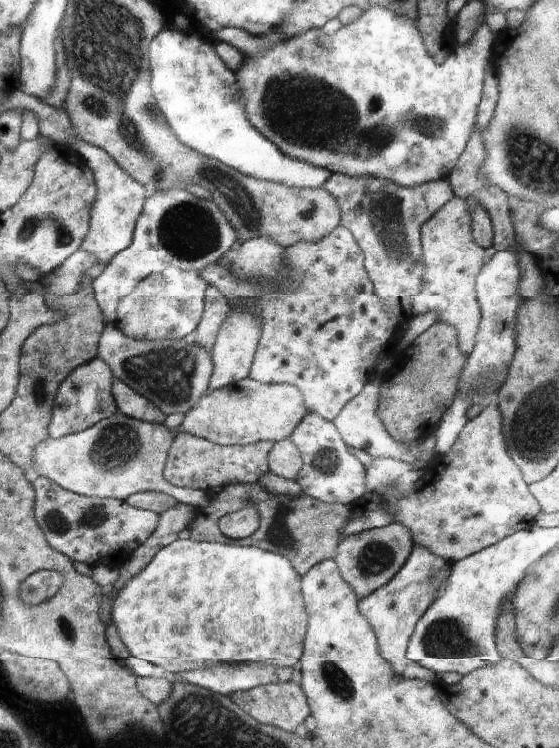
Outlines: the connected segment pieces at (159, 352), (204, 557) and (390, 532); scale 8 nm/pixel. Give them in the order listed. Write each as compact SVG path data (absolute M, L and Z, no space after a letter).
M105 323L100 334L97 357L106 362L114 374L112 396L120 412L130 418L147 423L163 424L169 414L186 414L200 398L210 384L214 363L210 352L196 343L189 343L186 338L180 340L136 340L124 336L114 323Z
M176 539L156 552L152 562L134 578L130 578L124 588L116 594L114 604L112 604L112 624L116 626L120 640L126 644L128 654L136 658L144 658L166 672L176 672L176 670L190 670L196 668L196 664L210 662L210 664L238 664L238 662L262 662L262 664L272 664L272 666L294 666L298 658L302 656L302 638L306 632L306 610L304 602L300 596L300 576L294 572L292 564L278 554L272 552L262 552L252 546L230 546L230 544L212 544L212 542L194 542L188 539Z
M400 522L383 523L380 528L368 529L356 536L343 536L336 547L336 564L342 578L354 588L360 598L366 598L376 588L392 580L394 575L408 560L414 548L414 540L410 530Z

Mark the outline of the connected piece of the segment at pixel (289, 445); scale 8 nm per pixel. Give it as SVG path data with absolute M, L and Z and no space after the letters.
M292 438L274 441L274 448L268 456L268 464L270 464L272 474L278 474L278 476L288 478L288 480L296 480L303 460L300 450L292 442Z

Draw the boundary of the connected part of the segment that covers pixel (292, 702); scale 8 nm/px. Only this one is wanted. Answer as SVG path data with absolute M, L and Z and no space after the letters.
M301 684L258 686L248 692L234 692L230 700L262 724L294 731L310 716Z

